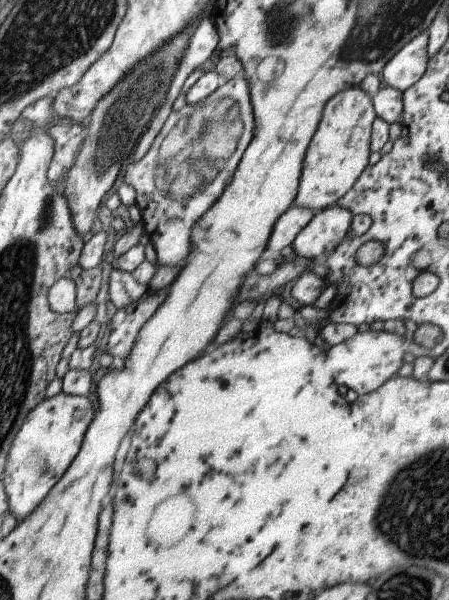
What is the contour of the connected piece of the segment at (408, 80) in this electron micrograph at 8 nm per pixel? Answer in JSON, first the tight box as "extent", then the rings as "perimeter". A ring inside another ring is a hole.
{"extent":[383,31,429,92],"perimeter":[[[426,31],[411,40],[385,66],[383,80],[388,86],[406,92],[429,70],[429,59],[429,31]]]}

